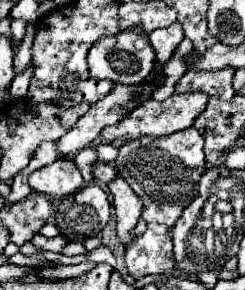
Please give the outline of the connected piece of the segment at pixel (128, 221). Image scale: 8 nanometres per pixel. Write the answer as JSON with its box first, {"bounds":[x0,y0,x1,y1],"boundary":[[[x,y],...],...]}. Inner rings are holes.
{"bounds":[109,175,143,245],"boundary":[[[119,175],[109,183],[109,191],[113,195],[113,205],[117,215],[117,235],[127,245],[131,243],[131,239],[135,239],[131,233],[141,217],[143,203],[135,195],[135,191],[127,185],[127,181],[121,179]]]}

